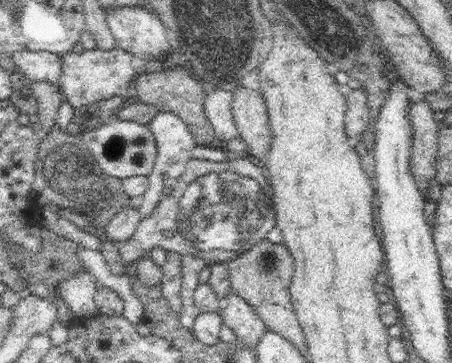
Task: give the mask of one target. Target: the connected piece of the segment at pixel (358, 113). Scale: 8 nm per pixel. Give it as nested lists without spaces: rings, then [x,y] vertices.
[[[352,90],[346,96],[346,116],[344,116],[344,128],[350,146],[358,144],[360,134],[368,126],[366,122],[370,122],[370,118],[372,116],[366,106],[366,94],[362,90]]]

